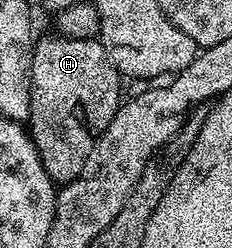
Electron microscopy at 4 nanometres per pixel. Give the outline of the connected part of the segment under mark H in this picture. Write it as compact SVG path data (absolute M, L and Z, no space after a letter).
M39 35L34 42L28 131L44 170L55 185L61 186L76 179L84 170L84 162L88 162L94 142L112 122L123 96L118 85L120 73L108 58L101 40L53 35Z

